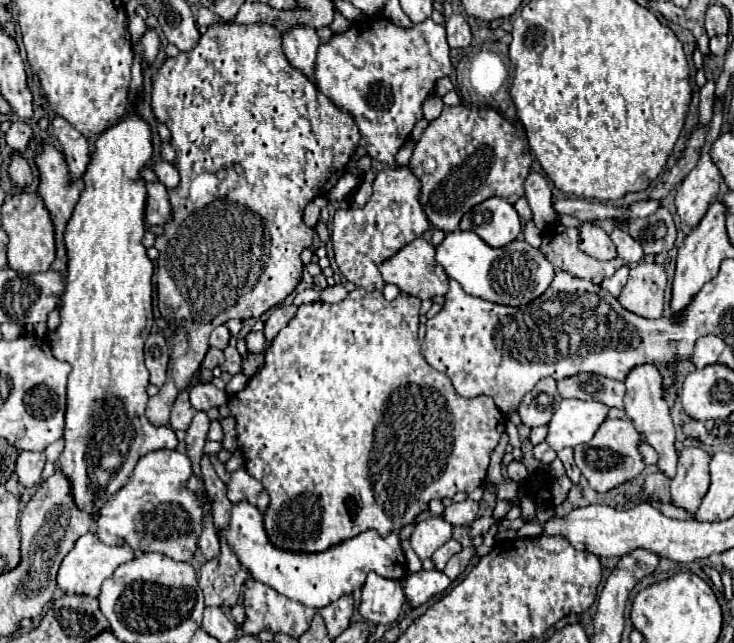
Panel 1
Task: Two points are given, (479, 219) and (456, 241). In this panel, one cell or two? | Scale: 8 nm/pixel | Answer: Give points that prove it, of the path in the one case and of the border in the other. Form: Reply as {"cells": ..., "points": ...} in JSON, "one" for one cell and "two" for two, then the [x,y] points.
{"cells":"two","points":[[458,229],[475,232],[477,236],[480,236],[493,248],[503,248],[503,246],[507,246],[507,244],[517,239]]}

